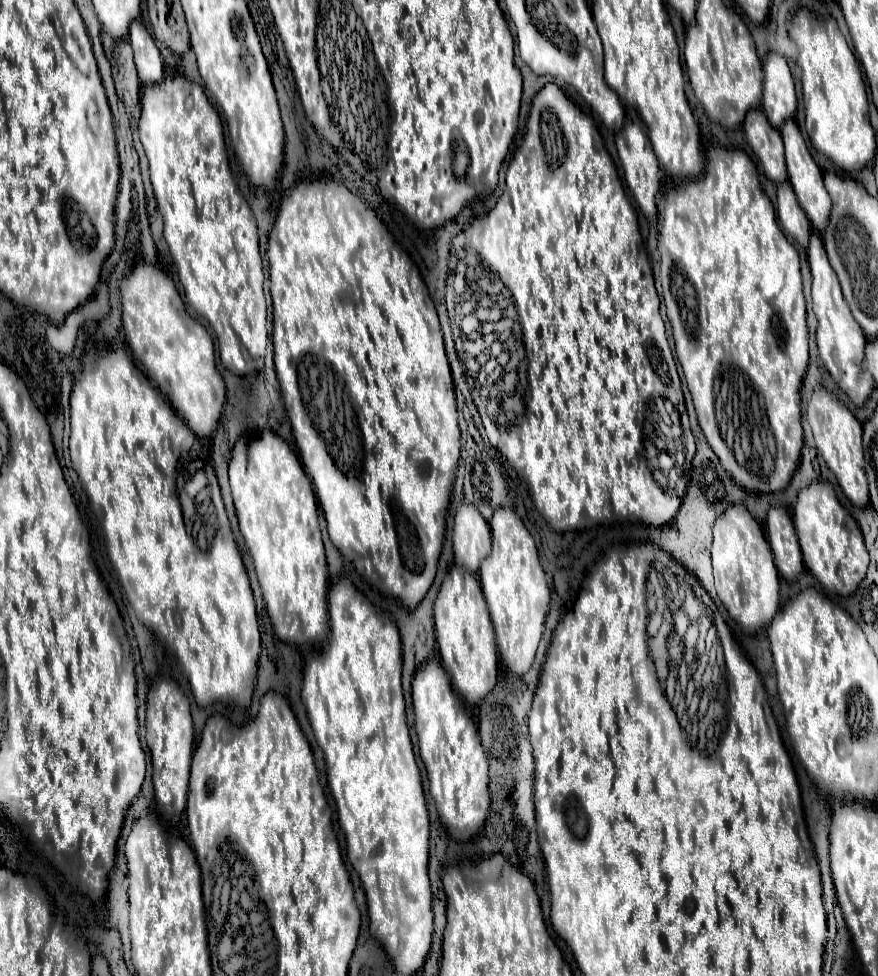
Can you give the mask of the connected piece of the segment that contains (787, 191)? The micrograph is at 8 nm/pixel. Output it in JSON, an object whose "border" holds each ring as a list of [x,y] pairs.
{"border":[[[790,182],[778,184],[778,220],[786,234],[790,234],[802,248],[808,246],[810,238],[810,220],[806,218],[804,210],[798,204],[798,198],[794,196],[794,190]]]}

